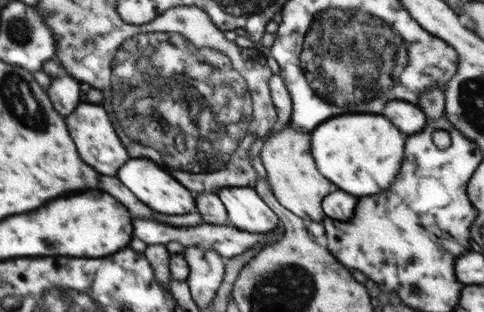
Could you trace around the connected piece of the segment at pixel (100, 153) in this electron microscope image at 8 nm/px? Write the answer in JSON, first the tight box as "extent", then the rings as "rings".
{"extent":[66,103,132,176],"rings":[[[80,103],[78,108],[66,118],[66,122],[70,122],[70,134],[74,134],[74,142],[78,142],[82,158],[86,158],[86,164],[94,166],[94,170],[98,170],[100,174],[116,176],[118,168],[132,158],[131,155],[128,156],[124,143],[120,142],[118,134],[114,132],[112,122],[102,104]]]}

